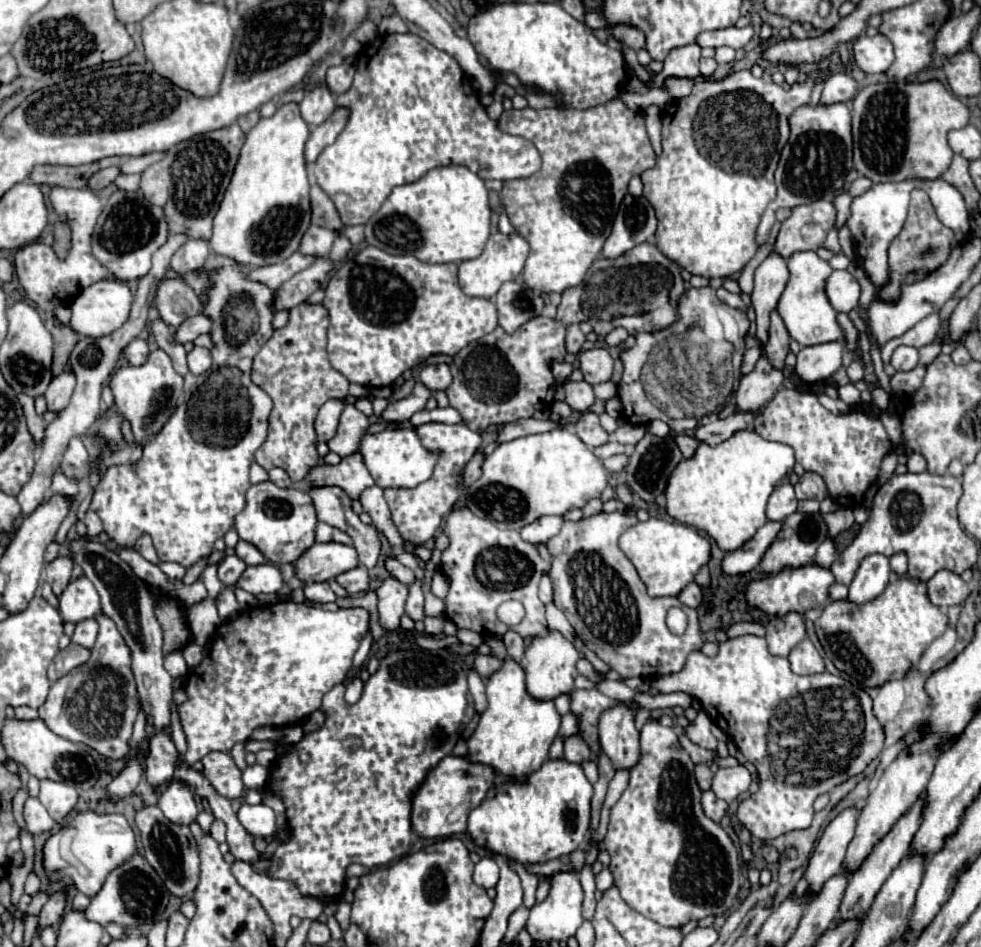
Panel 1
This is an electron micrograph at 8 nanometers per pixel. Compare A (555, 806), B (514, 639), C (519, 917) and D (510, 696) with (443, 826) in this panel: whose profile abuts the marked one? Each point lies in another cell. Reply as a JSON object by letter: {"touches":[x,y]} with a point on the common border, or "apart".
{"A":{"touches":[478,804]},"B":"apart","C":"apart","D":{"touches":[483,764]}}

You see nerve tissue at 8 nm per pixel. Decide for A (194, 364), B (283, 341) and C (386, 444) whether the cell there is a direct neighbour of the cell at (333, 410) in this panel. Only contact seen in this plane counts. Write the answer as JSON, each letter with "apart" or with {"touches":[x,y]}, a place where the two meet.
{"A":"apart","B":{"touches":[318,412]},"C":"apart"}

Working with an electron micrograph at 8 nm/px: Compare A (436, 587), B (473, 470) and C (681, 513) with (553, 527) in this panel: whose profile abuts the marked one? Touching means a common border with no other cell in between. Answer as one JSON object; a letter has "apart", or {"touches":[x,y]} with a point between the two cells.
{"A":"apart","B":"apart","C":"apart"}

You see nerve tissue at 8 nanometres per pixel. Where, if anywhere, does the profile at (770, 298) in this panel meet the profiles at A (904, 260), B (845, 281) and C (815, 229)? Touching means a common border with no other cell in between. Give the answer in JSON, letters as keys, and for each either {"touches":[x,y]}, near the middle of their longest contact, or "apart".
{"A":"apart","B":"apart","C":{"touches":[778,254]}}

